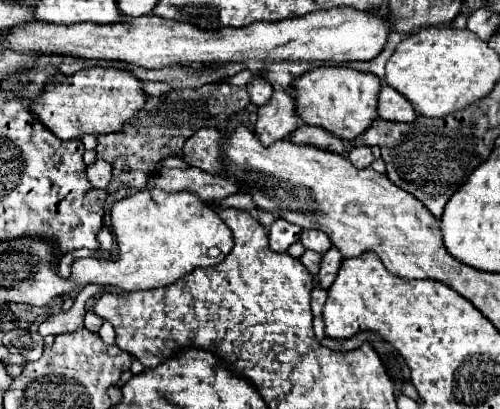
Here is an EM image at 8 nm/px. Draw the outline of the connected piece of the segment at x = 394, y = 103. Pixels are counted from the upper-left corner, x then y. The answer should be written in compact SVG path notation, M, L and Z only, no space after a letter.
M384 85L380 91L380 101L378 101L378 113L386 121L400 121L400 123L412 123L416 119L416 111L412 111L412 103L404 99L398 91L392 91L392 87Z

